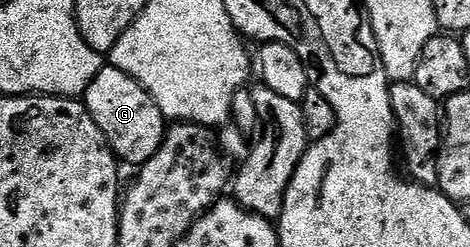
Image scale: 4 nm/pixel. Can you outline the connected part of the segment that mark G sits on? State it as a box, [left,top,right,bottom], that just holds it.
[83,64,164,164]

